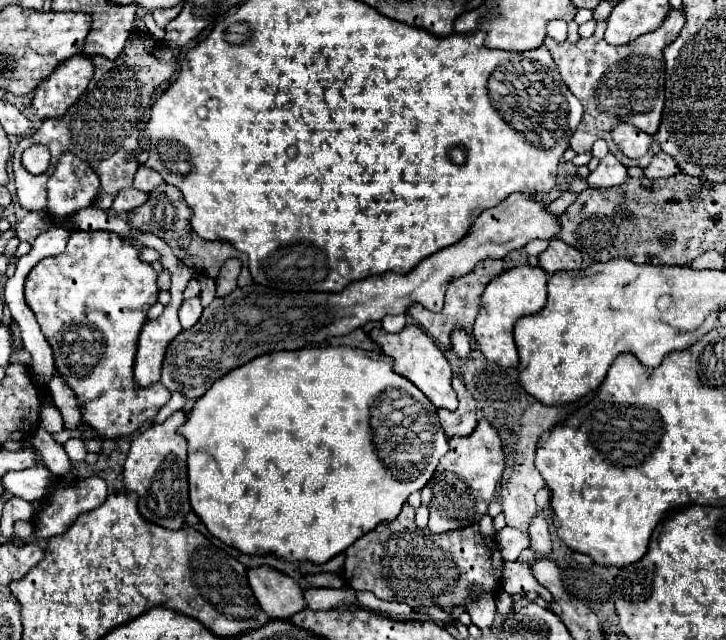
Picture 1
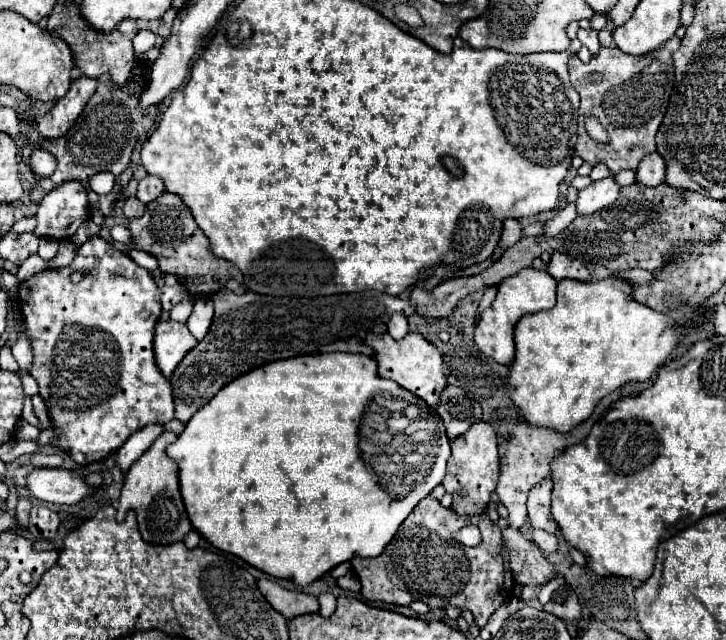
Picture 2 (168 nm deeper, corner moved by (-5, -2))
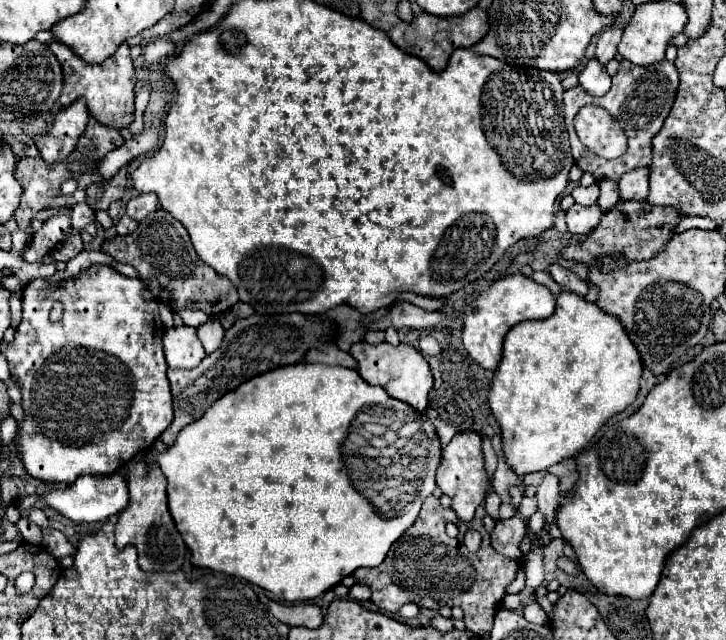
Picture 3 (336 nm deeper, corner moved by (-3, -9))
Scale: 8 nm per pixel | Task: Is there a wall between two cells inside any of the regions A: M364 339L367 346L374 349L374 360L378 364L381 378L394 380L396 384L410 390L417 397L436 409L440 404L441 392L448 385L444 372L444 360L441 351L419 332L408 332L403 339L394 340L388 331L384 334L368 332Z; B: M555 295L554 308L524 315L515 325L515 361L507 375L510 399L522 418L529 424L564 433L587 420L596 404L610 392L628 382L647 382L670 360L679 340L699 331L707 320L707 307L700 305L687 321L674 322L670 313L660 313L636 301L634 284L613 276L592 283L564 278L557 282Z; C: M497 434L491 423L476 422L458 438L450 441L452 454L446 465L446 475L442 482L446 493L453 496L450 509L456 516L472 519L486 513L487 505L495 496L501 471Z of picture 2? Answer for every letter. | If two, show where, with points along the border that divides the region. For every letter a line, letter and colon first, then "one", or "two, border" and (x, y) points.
A: one
B: one
C: one

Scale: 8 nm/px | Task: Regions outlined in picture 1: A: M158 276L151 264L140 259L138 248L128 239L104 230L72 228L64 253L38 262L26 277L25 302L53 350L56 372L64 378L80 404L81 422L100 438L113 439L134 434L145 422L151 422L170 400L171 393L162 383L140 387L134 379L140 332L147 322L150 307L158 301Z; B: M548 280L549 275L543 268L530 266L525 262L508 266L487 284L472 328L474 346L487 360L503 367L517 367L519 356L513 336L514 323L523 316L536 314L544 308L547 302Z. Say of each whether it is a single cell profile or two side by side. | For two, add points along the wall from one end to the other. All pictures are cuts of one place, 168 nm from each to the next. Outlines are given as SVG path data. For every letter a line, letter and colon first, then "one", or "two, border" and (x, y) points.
A: one
B: one

